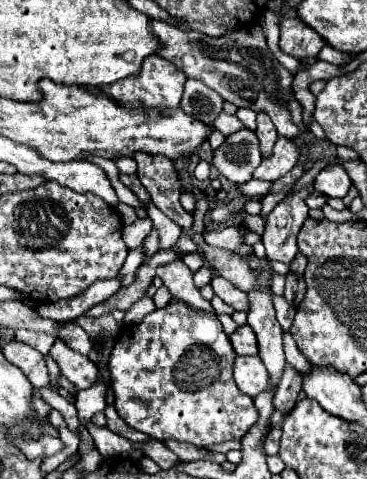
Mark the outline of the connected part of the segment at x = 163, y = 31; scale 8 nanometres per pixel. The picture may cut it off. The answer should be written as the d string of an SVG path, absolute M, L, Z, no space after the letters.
M152 19L152 31L160 43L164 43L164 51L158 51L158 55L176 63L176 67L180 67L186 77L200 79L210 89L220 93L224 101L230 101L236 107L266 113L280 137L294 141L300 135L300 129L294 125L288 111L294 75L272 55L260 25L232 31L232 35L226 35L224 39L204 39L204 35L196 35L196 31L184 31L156 19Z

